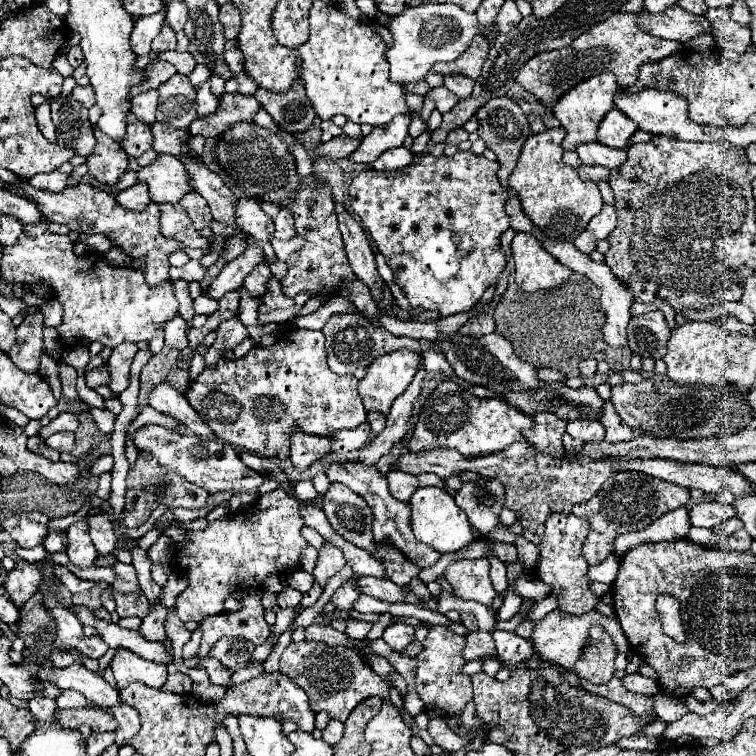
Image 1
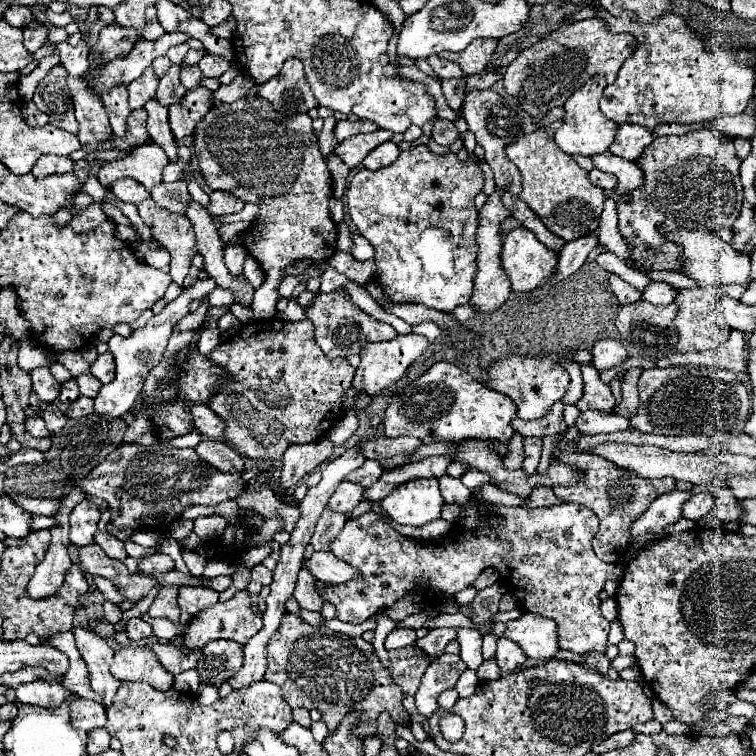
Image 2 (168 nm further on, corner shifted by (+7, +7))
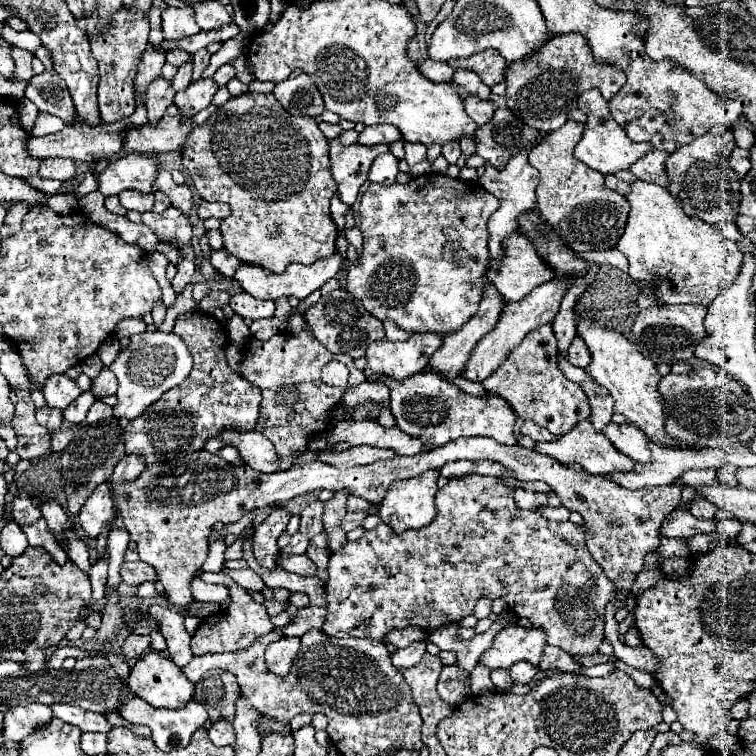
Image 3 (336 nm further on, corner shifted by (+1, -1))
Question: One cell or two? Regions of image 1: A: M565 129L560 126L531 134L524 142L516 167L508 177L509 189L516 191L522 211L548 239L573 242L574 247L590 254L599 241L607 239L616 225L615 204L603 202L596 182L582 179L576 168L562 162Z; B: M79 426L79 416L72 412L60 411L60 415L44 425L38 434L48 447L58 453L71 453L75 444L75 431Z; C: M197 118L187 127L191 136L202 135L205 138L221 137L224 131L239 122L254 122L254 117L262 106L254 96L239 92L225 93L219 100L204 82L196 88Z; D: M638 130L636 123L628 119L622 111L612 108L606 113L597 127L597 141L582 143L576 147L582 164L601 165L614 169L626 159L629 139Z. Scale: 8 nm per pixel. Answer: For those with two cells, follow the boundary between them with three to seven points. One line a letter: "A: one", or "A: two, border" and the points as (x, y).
A: two, border (603, 202), (600, 210), (587, 222), (573, 242)
B: two, border (73, 432), (67, 430), (53, 432), (45, 440)
C: two, border (220, 100), (214, 113), (207, 117), (196, 118)
D: two, border (597, 141), (611, 146), (625, 150)

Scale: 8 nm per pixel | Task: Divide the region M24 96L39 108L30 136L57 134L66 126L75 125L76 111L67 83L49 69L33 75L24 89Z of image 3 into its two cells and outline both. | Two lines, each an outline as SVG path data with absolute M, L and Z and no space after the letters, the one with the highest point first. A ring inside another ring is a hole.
M49 69L33 75L24 89L24 96L31 100L39 113L47 113L59 117L66 126L75 125L76 111L67 83L55 72Z
M39 113L33 124L30 136L47 136L48 134L57 134L65 127L65 123L59 117L47 113Z

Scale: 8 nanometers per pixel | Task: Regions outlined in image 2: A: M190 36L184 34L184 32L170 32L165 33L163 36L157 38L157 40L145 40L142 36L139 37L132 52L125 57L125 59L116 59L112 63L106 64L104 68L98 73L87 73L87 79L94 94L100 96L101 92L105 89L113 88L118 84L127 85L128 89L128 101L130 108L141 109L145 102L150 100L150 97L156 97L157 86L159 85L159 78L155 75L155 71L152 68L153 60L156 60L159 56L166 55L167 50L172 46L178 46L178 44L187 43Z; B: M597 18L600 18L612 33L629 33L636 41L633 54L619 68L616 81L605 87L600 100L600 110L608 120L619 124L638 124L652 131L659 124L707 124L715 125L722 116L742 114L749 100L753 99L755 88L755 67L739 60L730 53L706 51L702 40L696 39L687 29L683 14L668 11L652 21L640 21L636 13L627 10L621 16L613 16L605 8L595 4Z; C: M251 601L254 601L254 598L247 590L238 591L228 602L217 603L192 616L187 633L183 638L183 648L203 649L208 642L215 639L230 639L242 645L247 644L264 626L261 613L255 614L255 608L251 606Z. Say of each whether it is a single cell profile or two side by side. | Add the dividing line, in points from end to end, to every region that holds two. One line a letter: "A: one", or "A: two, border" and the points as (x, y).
A: two, border (151, 66), (149, 65), (127, 85)
B: one
C: one

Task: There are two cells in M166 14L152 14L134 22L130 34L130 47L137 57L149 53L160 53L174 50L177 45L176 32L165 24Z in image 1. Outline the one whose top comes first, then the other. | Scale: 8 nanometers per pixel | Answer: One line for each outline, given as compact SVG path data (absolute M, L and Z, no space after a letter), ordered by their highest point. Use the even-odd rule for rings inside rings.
M152 14L134 22L130 34L130 47L137 57L145 57L151 53L152 40L160 33L162 24L165 24L166 14Z
M162 24L160 33L152 40L151 52L168 52L174 50L176 45L176 32L174 32L169 25Z

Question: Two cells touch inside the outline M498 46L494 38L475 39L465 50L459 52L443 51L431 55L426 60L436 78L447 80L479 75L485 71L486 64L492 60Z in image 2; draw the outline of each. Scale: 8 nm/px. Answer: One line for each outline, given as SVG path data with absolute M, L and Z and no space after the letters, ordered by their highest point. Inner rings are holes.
M494 38L475 39L465 50L459 52L443 51L438 54L440 58L455 62L461 67L464 77L479 75L485 71L486 64L492 60L498 46L498 40Z
M431 55L426 60L429 62L429 66L433 69L436 78L440 78L441 81L450 78L464 77L461 67L455 64L455 62L440 58L438 55Z

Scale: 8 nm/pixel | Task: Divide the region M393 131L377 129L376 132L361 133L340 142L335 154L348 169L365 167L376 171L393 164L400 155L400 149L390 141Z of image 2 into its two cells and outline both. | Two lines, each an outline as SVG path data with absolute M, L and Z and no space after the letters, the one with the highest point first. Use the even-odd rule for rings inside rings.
M377 129L376 132L361 133L357 136L352 136L344 142L340 142L335 148L335 154L341 158L348 169L355 169L362 166L362 162L369 152L374 148L390 141L393 136L393 131L385 129Z
M383 142L383 144L369 152L369 155L362 162L362 167L367 168L367 170L376 171L390 166L399 157L399 150L399 147L394 142Z

